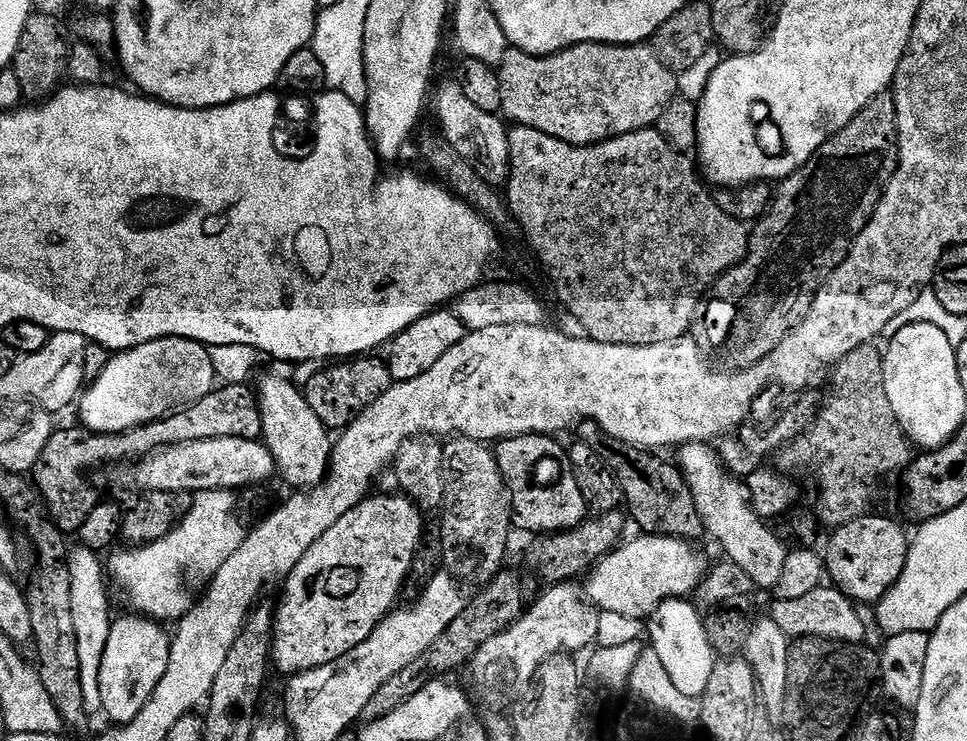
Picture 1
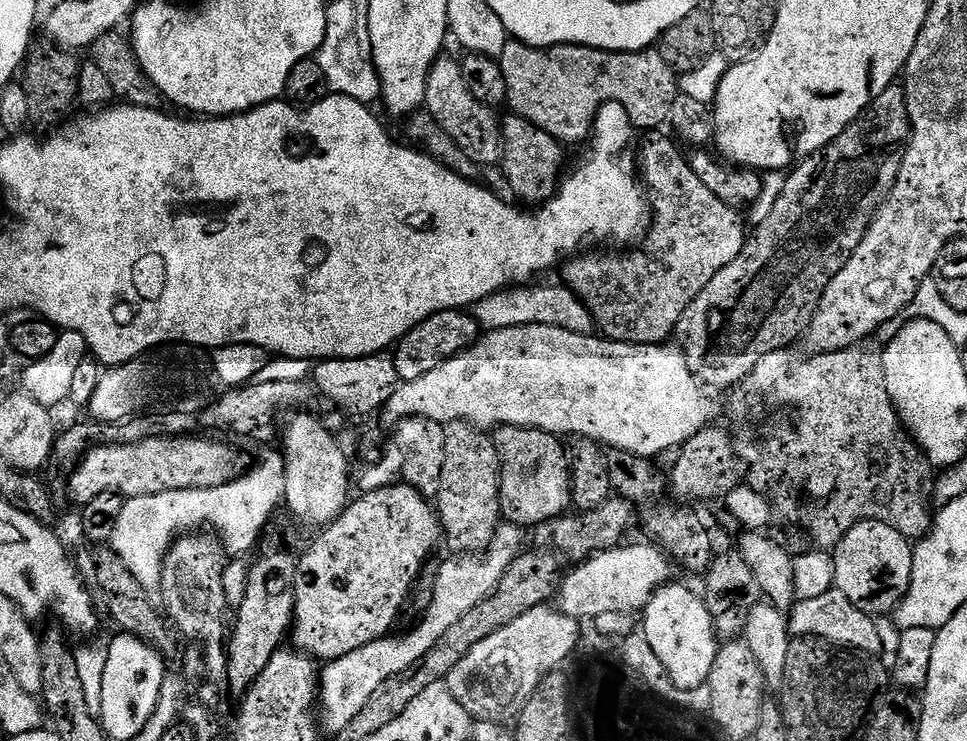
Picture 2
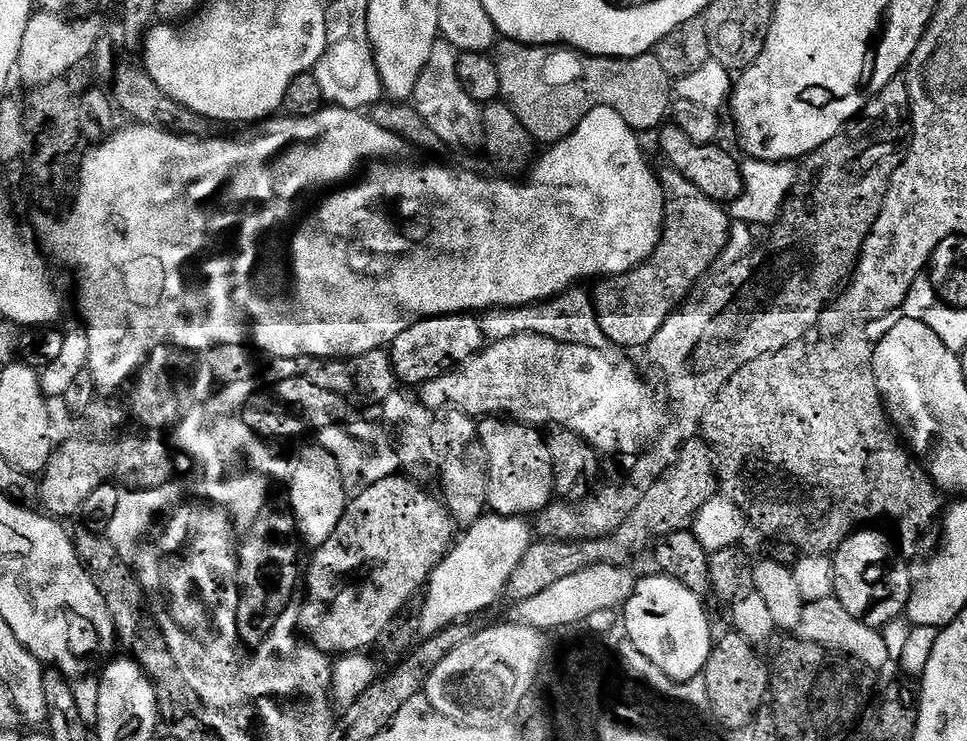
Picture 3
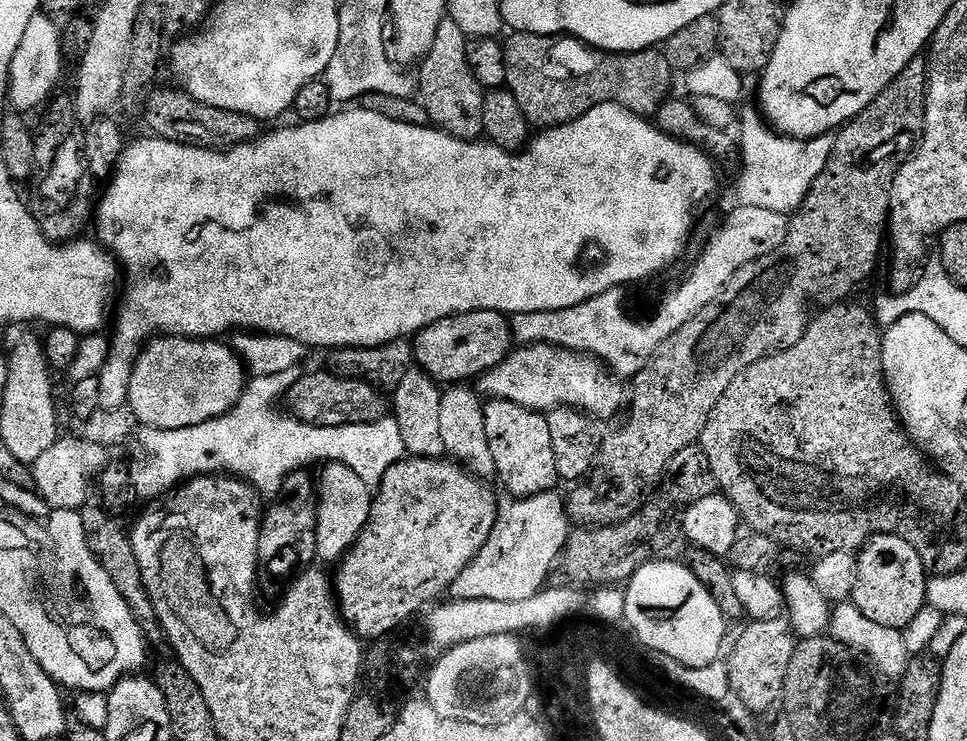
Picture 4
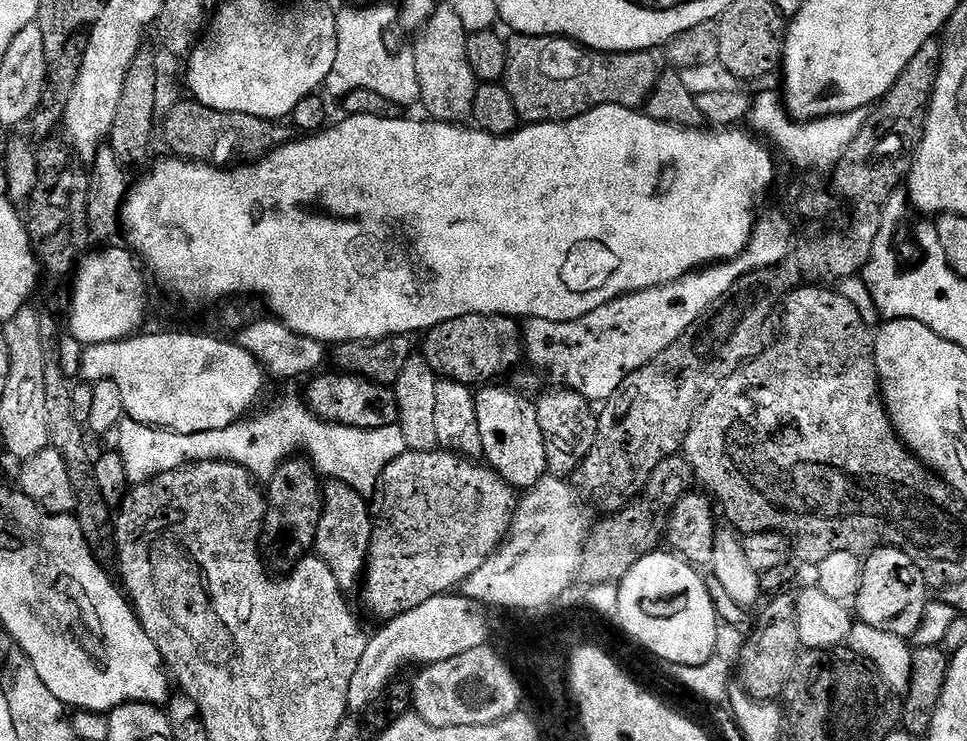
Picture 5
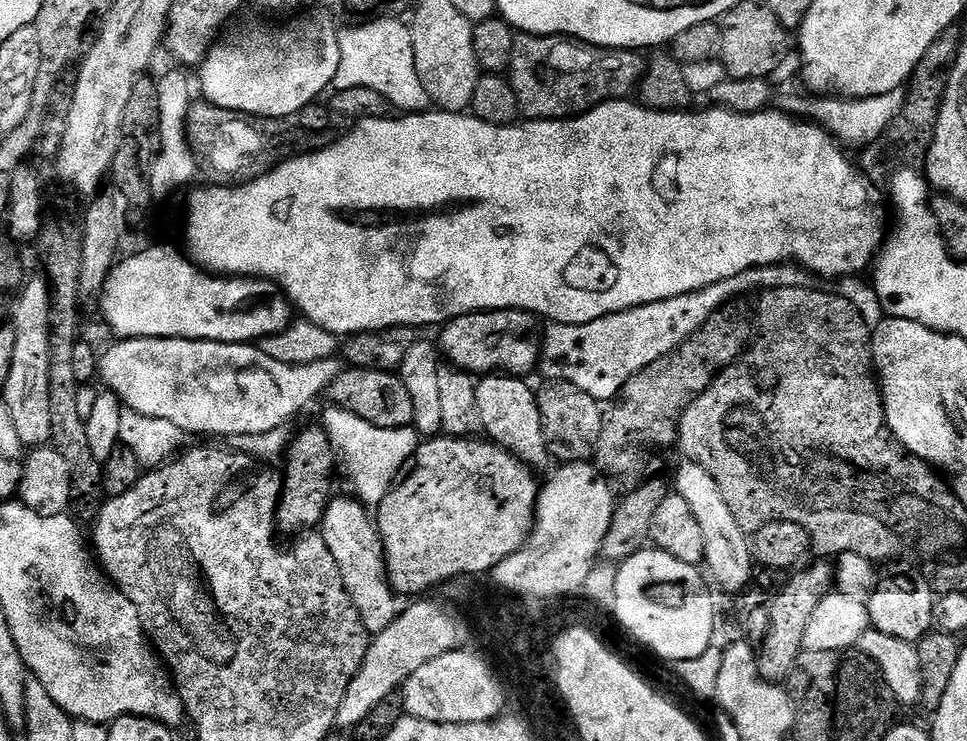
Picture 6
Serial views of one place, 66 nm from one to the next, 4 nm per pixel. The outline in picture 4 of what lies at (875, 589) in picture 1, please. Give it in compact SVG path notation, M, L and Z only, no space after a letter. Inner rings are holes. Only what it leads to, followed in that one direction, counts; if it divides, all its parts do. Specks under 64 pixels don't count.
M874 536L855 557L856 576L851 603L870 622L901 630L925 606L929 577L918 550L897 536Z

